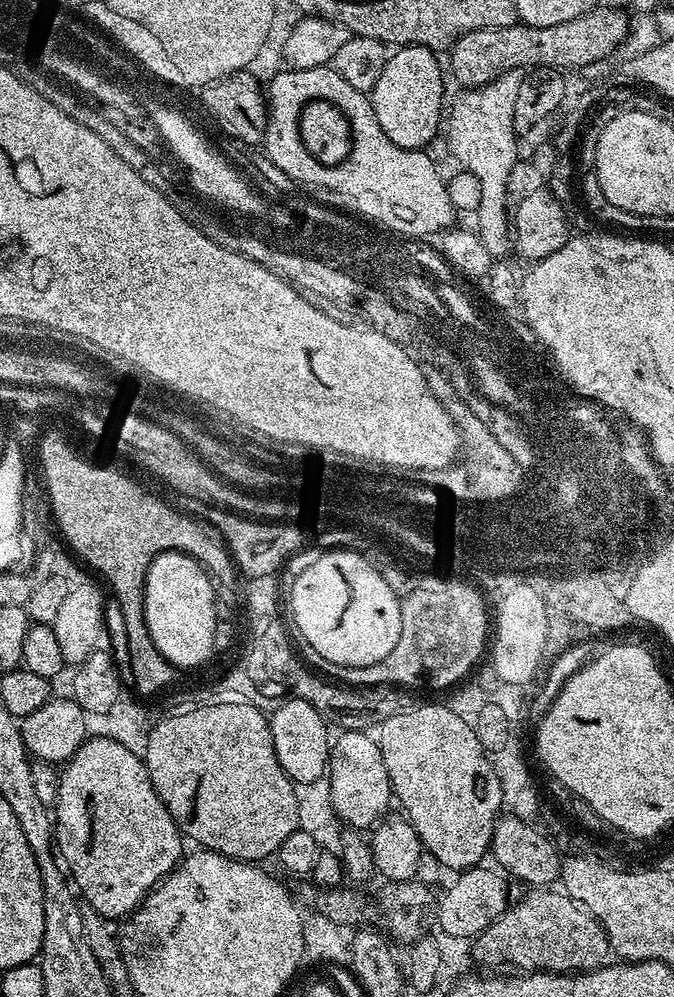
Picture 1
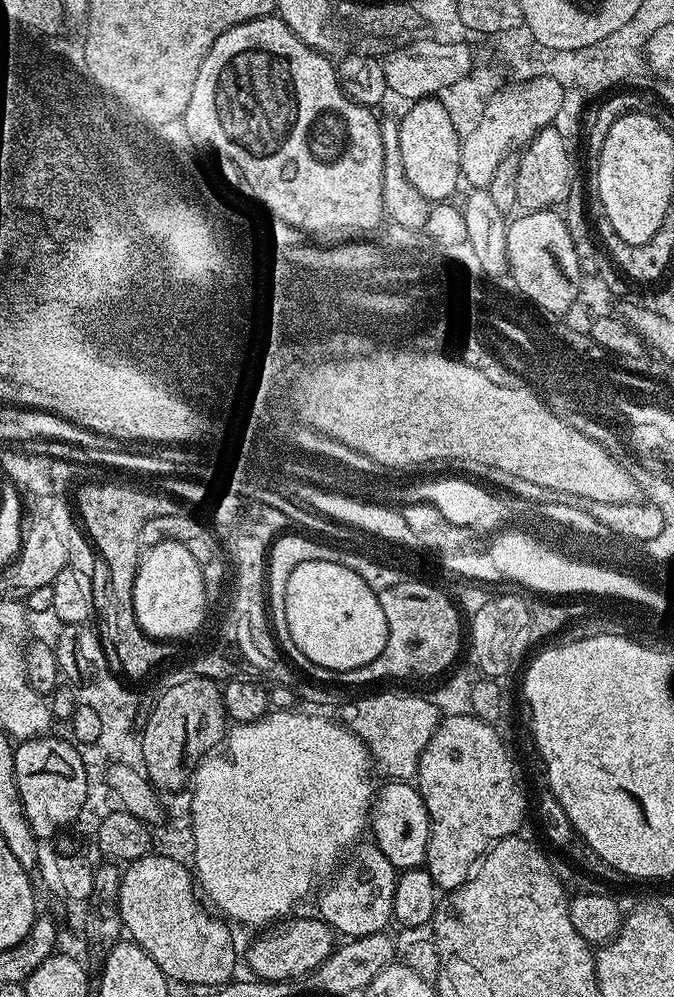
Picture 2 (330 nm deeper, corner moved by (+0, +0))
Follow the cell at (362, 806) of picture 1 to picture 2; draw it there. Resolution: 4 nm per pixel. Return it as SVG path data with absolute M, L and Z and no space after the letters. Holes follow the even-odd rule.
M388 782L384 789L375 793L370 809L370 836L377 848L390 858L398 870L425 867L428 858L428 839L432 837L432 823L426 810L426 802L420 797L419 787L408 782Z

